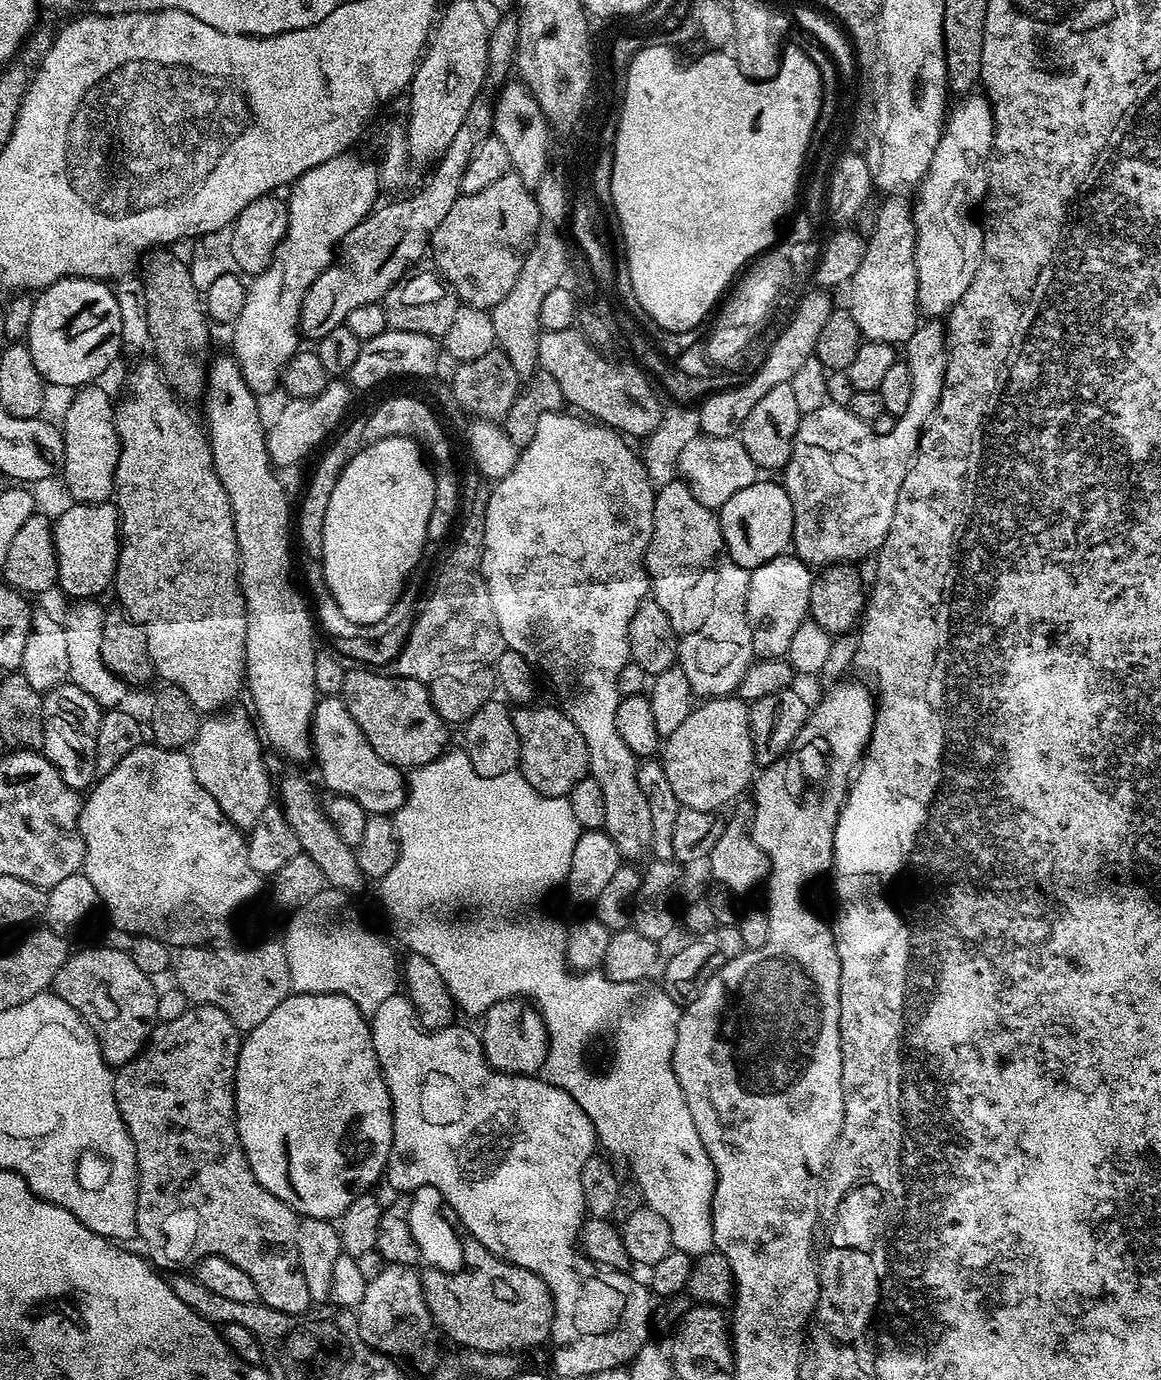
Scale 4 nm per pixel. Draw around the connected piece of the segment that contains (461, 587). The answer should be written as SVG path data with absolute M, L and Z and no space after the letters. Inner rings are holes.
M476 474L472 480L472 497L468 500L468 513L459 521L460 533L451 541L452 549L443 557L444 565L436 576L436 585L428 596L428 601L422 604L413 621L412 629L408 635L408 641L400 656L394 661L395 675L402 678L414 678L430 682L439 672L447 668L453 668L459 664L486 664L495 665L496 660L506 649L502 630L498 630L498 618L494 614L494 602L490 602L490 590L486 586L484 576L480 572L480 559L484 553L484 519L486 518L486 506L490 484L483 475Z

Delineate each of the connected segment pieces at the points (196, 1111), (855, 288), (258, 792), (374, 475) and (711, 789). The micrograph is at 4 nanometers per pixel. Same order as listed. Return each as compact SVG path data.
M197 1004L195 1006L185 1007L185 1012L181 1016L176 1016L173 1020L157 1023L156 1027L152 1029L150 1037L150 1043L145 1047L143 1052L139 1052L129 1064L123 1065L115 1073L112 1089L114 1090L114 1098L116 1099L116 1105L118 1110L122 1114L122 1122L128 1127L128 1133L132 1136L132 1143L136 1146L136 1234L137 1237L148 1247L147 1255L151 1257L157 1265L168 1263L168 1264L189 1264L189 1266L195 1265L197 1262L205 1260L207 1256L221 1256L226 1258L230 1262L234 1262L234 1266L238 1266L238 1270L246 1270L246 1274L250 1274L250 1279L253 1280L254 1286L258 1286L258 1294L260 1295L259 1303L270 1306L274 1310L282 1310L286 1314L298 1314L299 1312L309 1311L313 1307L314 1301L310 1298L310 1290L306 1290L306 1278L302 1278L302 1270L300 1269L300 1263L298 1262L298 1226L300 1220L298 1219L297 1213L292 1211L292 1208L286 1202L282 1202L274 1194L270 1194L270 1190L266 1190L258 1182L258 1178L254 1178L254 1170L250 1170L250 1162L246 1158L244 1153L244 1147L240 1145L240 1135L236 1129L236 1089L234 1087L234 1081L236 1078L236 1063L238 1062L238 1054L240 1053L240 1046L242 1043L242 1033L240 1029L234 1026L234 1022L230 1022L230 1018L226 1018L226 1014L222 1014L222 1010L218 1010L214 1006L209 1004Z
M900 194L887 197L884 205L876 208L874 232L867 237L862 266L847 285L846 307L865 341L873 344L907 345L918 327L918 266L916 265L916 227L912 217L913 205Z
M224 710L219 714L212 714L201 719L196 739L190 745L190 755L198 782L210 794L210 798L218 802L218 806L228 821L241 830L251 830L258 822L258 818L262 818L262 810L266 810L273 803L274 784L268 781L268 768L264 765L263 754L260 753L261 737L254 727L253 717L251 715L248 717L244 712L228 711Z
M390 436L365 443L342 470L338 486L334 486L334 494L330 494L330 506L326 506L322 579L327 582L338 610L342 610L350 622L372 624L387 620L397 607L414 569L419 565L416 563L422 560L424 542L428 539L427 523L435 504L435 480L420 444L408 436Z
M736 694L718 696L701 703L704 704L701 708L700 705L693 707L686 722L682 722L682 726L678 726L678 730L674 730L674 734L670 734L663 741L662 763L666 770L666 782L670 782L670 790L674 790L678 802L683 807L716 812L723 804L730 803L744 787L747 789L753 783L752 768L755 769L757 763L754 742L750 734L750 718L748 717L750 708L739 698L741 699Z

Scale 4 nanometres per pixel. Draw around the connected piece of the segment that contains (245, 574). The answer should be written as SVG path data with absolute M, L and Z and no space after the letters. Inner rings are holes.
M224 354L224 356L220 356L211 361L210 367L208 369L208 386L207 389L202 397L202 403L204 403L204 412L206 415L208 415L208 424L206 423L206 435L211 443L212 446L212 461L214 462L214 466L216 467L216 473L218 474L218 478L222 482L222 486L226 490L226 494L228 495L228 501L230 502L230 506L232 507L232 517L234 518L234 530L236 531L236 541L238 542L238 550L240 551L240 586L244 594L244 603L248 609L248 625L246 626L246 654L244 655L244 662L246 665L246 692L248 688L248 692L250 695L252 695L252 704L254 707L256 707L255 715L258 717L258 724L259 727L262 729L264 727L263 735L266 737L268 735L268 740L270 743L273 744L274 747L277 748L278 751L281 752L282 755L285 756L288 760L308 760L311 761L314 756L314 745L312 742L312 715L316 712L316 706L318 703L318 693L316 691L316 683L314 682L314 658L316 657L316 653L318 651L318 645L316 645L316 636L318 637L318 628L317 625L314 623L314 616L313 613L310 611L310 604L307 599L302 595L300 597L300 592L298 589L295 588L294 585L292 585L292 544L294 548L294 540L292 537L292 540L290 537L288 537L288 528L290 532L290 512L288 516L288 496L286 493L284 493L284 488L282 485L280 485L280 480L278 477L275 476L277 473L274 471L274 465L271 460L268 458L268 438L266 435L266 424L263 424L262 421L260 421L260 408L258 405L256 405L256 400L258 400L257 393L252 392L250 390L250 386L246 386L246 382L242 378L242 370L240 367L236 365L235 360L232 359L231 355Z

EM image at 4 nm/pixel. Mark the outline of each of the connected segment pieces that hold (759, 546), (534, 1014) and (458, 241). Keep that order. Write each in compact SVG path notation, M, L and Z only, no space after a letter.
M757 478L718 509L724 551L735 564L749 570L789 551L792 544L792 503L783 483Z
M524 998L499 1000L482 1017L484 1056L491 1068L499 1072L514 1072L518 1076L539 1073L548 1053L548 1031L536 1005Z
M509 174L498 178L498 182L490 182L490 186L486 186L486 190L478 190L478 194L461 194L456 199L454 206L446 210L446 218L442 218L432 231L430 260L432 256L431 263L436 271L467 307L491 310L508 293L510 286L514 286L518 270L522 270L522 262L526 262L526 254L532 249L539 228L540 211L533 189L527 188L520 176Z

